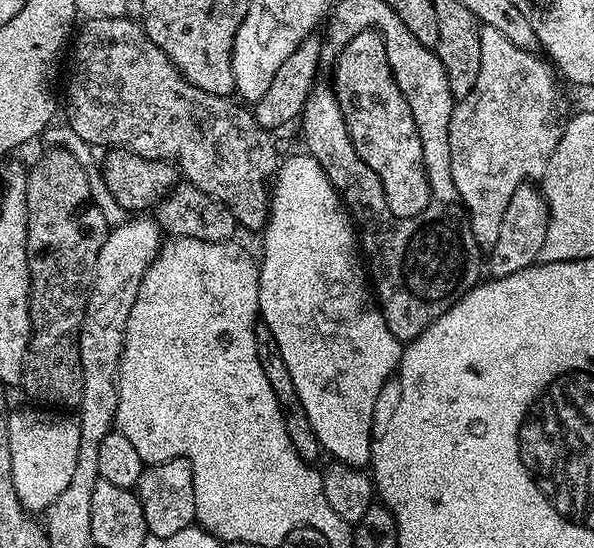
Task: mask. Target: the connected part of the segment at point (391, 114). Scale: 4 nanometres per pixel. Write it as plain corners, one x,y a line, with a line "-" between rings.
368,29
357,33
353,41
345,45
342,53
333,64
335,70
335,83
333,90
335,100
339,103
339,108
343,114
343,119
347,123
347,132
351,135
351,143
358,153
359,159
377,173
381,181
383,191
387,195
387,207
393,217
398,219
417,219
426,209
431,201
431,185
427,180
424,171
421,137
417,125
413,121
413,113
401,93
401,89
395,84
395,79
391,75
391,66
386,59
383,36
374,29

